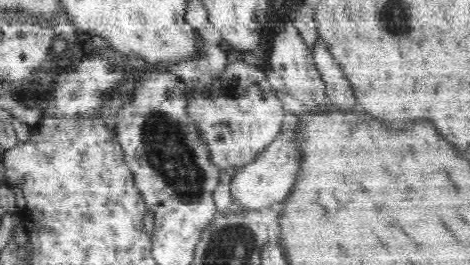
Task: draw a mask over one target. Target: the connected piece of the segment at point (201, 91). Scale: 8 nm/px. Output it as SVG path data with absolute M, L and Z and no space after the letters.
M207 45L206 55L197 59L196 61L185 61L184 63L168 65L168 69L176 74L183 84L185 85L185 90L187 96L189 97L212 97L210 96L210 90L212 86L221 80L221 77L225 74L227 66L229 66L229 60L227 59L227 54L218 45Z

